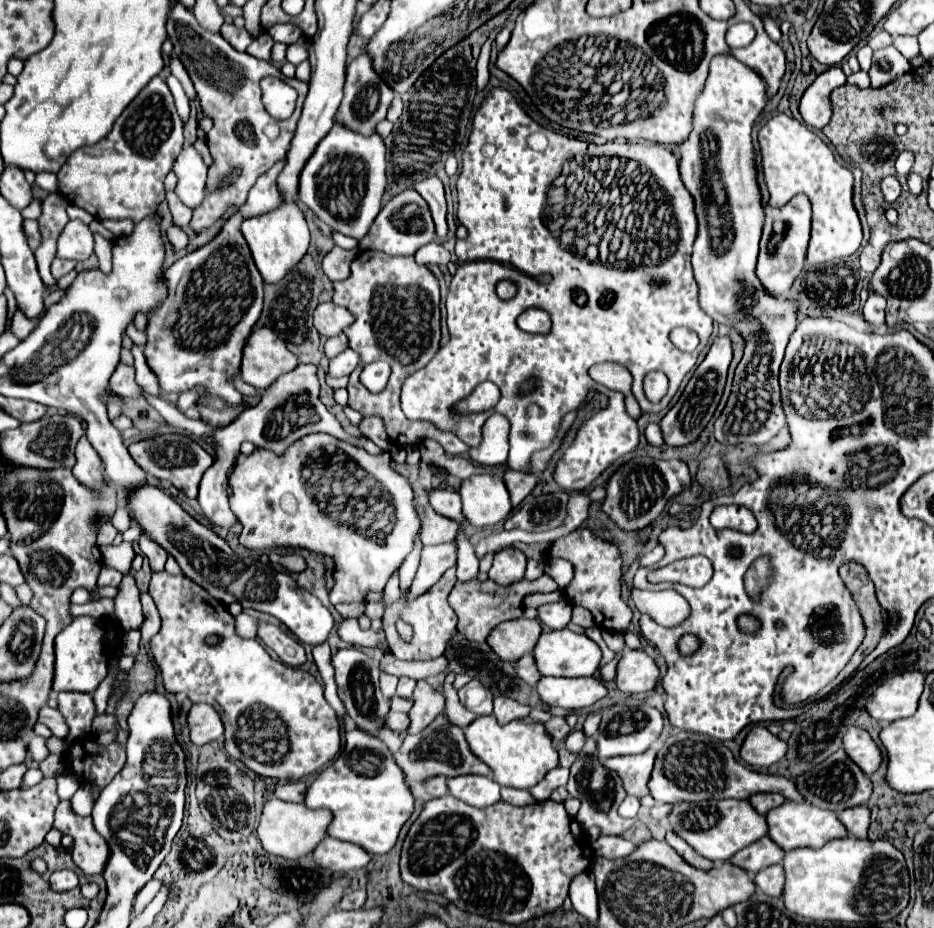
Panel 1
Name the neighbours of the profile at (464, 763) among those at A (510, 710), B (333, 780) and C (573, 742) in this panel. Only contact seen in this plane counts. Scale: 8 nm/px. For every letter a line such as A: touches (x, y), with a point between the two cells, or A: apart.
A: apart
B: touches (401, 769)
C: apart

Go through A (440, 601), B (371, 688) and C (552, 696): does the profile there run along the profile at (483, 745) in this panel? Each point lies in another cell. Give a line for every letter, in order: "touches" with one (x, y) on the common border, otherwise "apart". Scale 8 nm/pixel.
A: apart
B: apart
C: apart

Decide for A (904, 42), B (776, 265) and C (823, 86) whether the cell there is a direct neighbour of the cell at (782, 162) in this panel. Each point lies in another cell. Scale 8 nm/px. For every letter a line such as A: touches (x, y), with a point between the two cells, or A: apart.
A: apart
B: touches (811, 218)
C: touches (810, 127)

